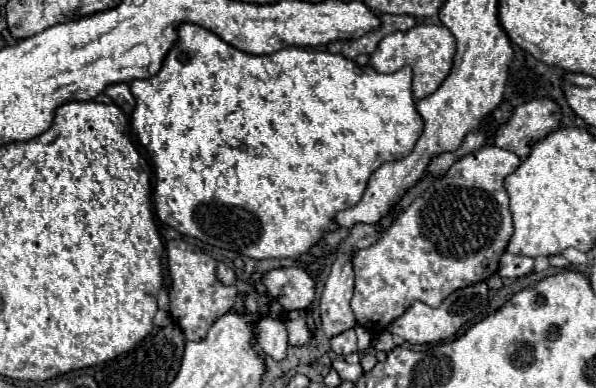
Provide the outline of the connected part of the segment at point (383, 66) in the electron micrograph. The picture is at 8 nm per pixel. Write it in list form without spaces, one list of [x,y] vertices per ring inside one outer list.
[[[415,25],[409,31],[395,31],[391,35],[385,35],[379,41],[375,55],[371,55],[371,65],[379,73],[395,73],[401,67],[409,65],[413,69],[413,95],[415,99],[423,99],[431,95],[449,75],[453,55],[455,55],[455,39],[447,27]]]

